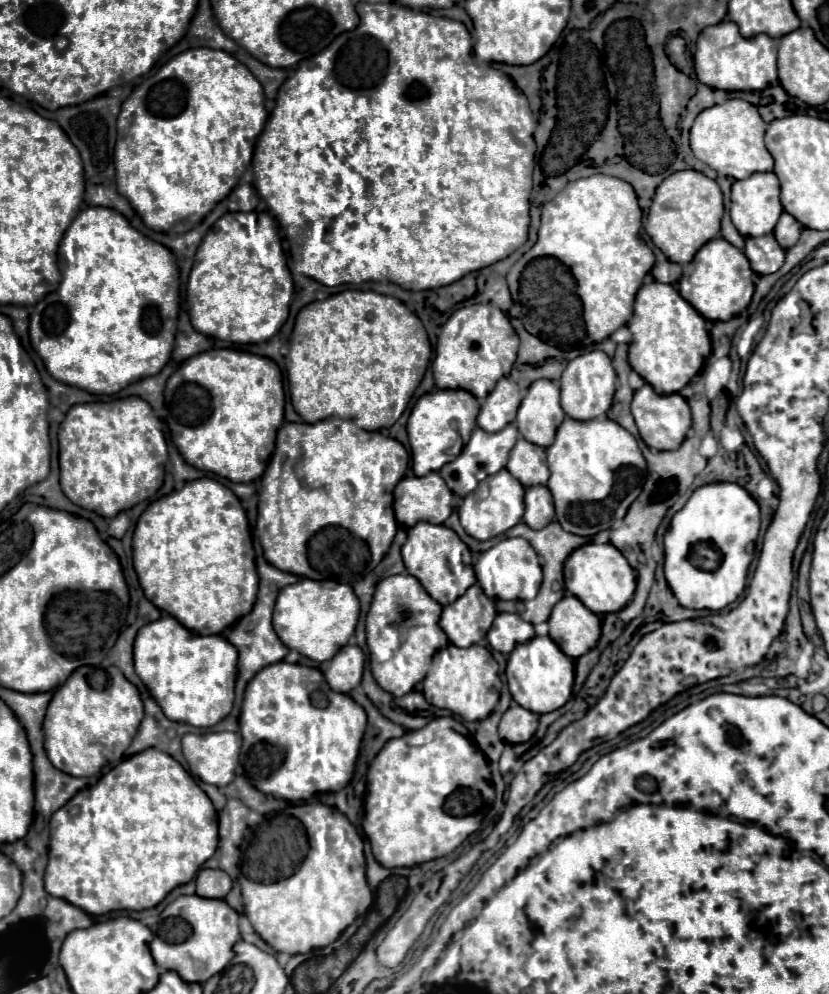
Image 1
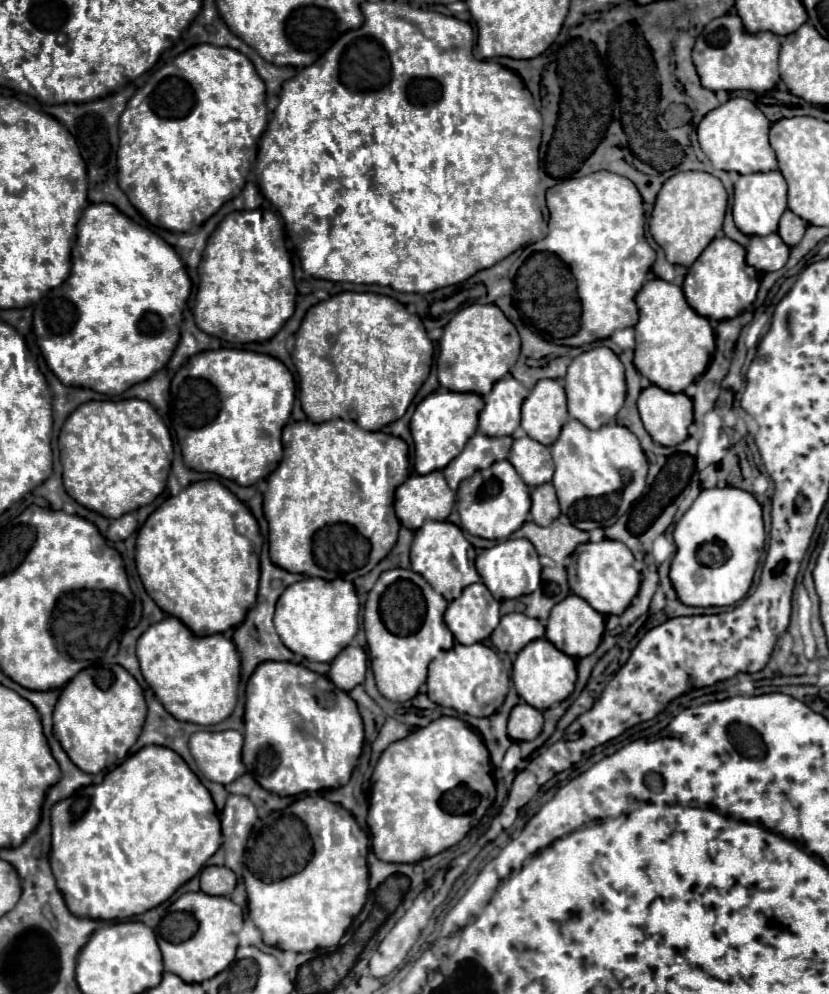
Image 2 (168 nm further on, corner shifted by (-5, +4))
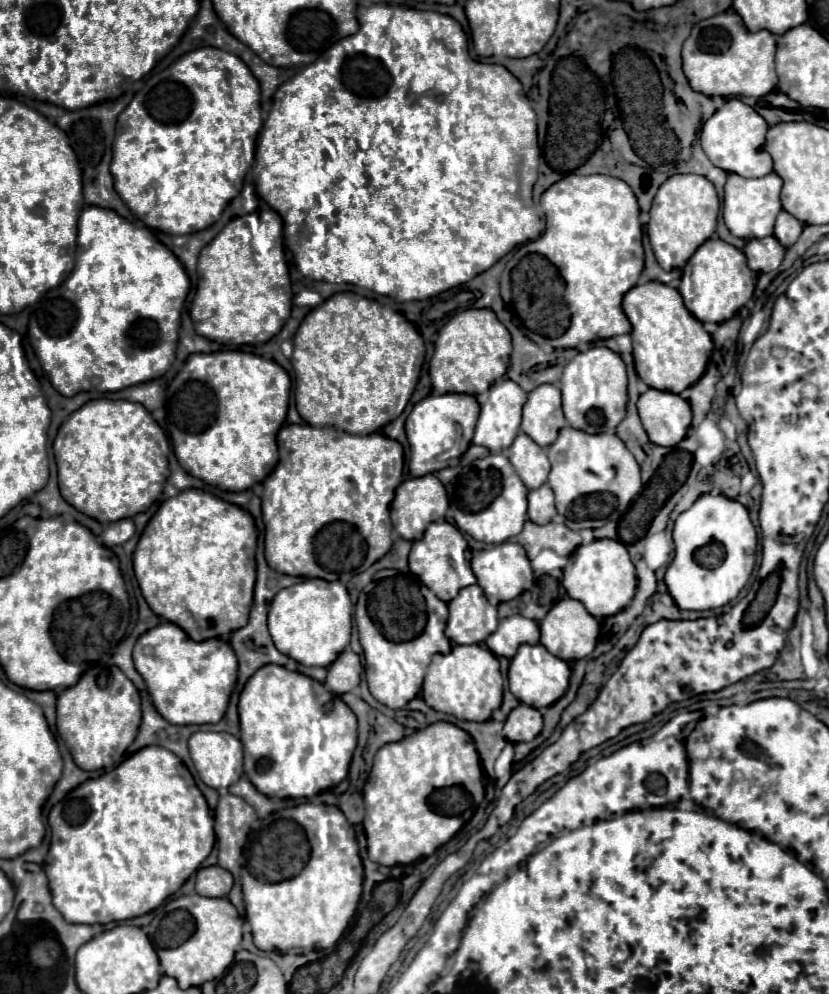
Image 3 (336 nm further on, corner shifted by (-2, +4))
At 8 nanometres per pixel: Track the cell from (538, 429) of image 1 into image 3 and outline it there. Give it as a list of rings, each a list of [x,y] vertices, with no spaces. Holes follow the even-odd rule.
[[[542,384],[528,394],[522,416],[522,430],[542,448],[548,448],[560,428],[568,426],[562,414],[560,388],[554,384]]]

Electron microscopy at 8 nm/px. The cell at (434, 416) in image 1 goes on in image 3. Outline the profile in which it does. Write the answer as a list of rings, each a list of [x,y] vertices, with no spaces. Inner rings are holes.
[[[430,394],[424,400],[420,400],[406,418],[406,436],[410,444],[410,464],[408,464],[410,474],[414,478],[420,478],[450,466],[450,462],[438,462],[436,456],[454,446],[458,424],[462,426],[466,444],[470,442],[470,434],[474,432],[474,422],[478,420],[478,412],[480,406],[476,398],[470,394]]]

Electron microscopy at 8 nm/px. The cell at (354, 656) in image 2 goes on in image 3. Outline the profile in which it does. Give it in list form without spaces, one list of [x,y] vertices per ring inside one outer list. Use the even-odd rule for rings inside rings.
[[[344,650],[330,666],[328,666],[328,678],[324,686],[334,694],[342,696],[346,692],[352,692],[360,684],[362,664],[358,654],[352,650]]]

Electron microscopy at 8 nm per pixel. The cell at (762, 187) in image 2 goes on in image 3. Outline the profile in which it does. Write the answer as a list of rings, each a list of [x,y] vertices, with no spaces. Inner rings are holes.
[[[774,172],[762,176],[762,178],[742,178],[738,174],[728,174],[728,182],[724,186],[724,224],[726,228],[744,240],[750,238],[764,238],[774,232],[774,220],[778,212],[782,210],[780,204],[780,190],[782,190],[782,178]]]

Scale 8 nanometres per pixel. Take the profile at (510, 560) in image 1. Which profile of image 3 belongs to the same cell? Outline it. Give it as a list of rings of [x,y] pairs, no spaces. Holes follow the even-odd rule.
[[[504,542],[490,546],[486,550],[476,550],[471,559],[471,568],[474,570],[474,576],[478,580],[478,586],[482,586],[486,598],[490,600],[492,606],[498,606],[500,602],[514,600],[534,584],[534,574],[530,568],[530,560],[522,546],[514,542]]]

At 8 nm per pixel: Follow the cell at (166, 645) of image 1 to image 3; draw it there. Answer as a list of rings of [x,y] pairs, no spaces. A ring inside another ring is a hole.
[[[162,622],[156,628],[148,630],[134,646],[134,664],[142,674],[152,704],[158,714],[170,724],[210,724],[220,722],[232,688],[236,684],[236,654],[230,650],[230,644],[224,640],[206,640],[194,642],[186,636],[180,626],[172,622]]]

